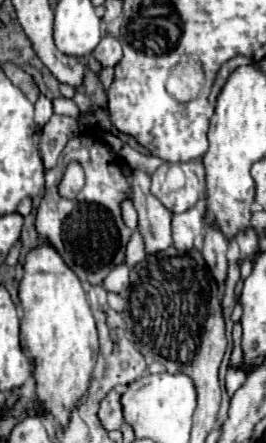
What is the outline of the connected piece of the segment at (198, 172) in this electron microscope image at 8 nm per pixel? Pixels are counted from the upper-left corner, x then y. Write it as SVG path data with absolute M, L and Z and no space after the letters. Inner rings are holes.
M200 159L188 161L188 163L164 163L150 175L150 193L172 213L184 213L190 207L196 205L204 191L204 165ZM172 167L178 167L182 173L182 181L178 187L164 185L168 171Z

